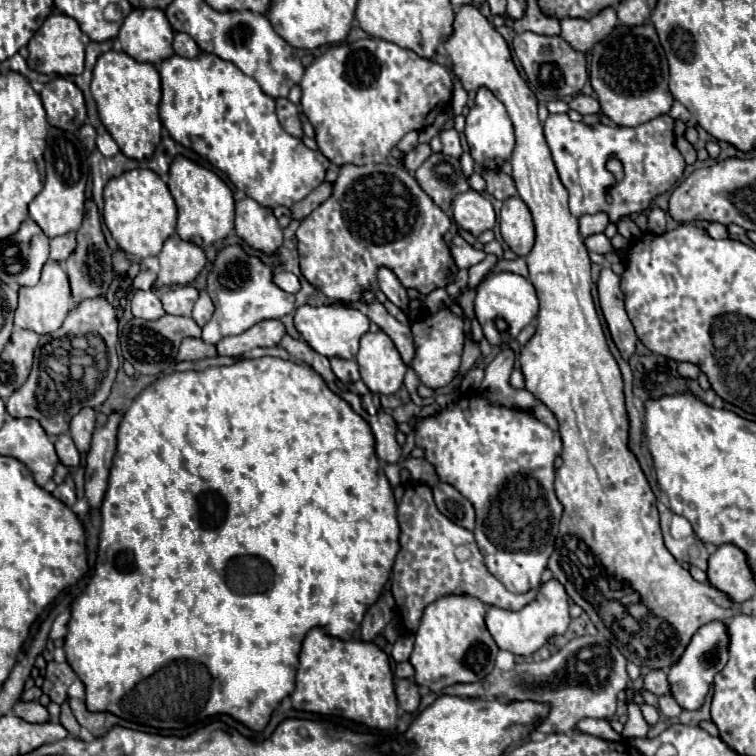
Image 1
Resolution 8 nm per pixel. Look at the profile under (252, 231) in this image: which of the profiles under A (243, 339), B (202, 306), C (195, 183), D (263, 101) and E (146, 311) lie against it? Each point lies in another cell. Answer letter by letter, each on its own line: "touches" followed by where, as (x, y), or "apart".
A: apart
B: apart
C: touches (234, 217)
D: touches (259, 202)
E: apart

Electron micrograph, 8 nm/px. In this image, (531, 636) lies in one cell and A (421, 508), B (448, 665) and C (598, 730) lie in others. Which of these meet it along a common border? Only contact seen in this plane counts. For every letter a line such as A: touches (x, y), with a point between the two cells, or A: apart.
A: touches (513, 609)
B: touches (489, 631)
C: apart

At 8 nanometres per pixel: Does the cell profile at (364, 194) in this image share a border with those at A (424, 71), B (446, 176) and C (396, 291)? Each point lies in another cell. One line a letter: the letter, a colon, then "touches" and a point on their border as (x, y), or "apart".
A: touches (363, 164)
B: touches (427, 194)
C: touches (393, 272)

